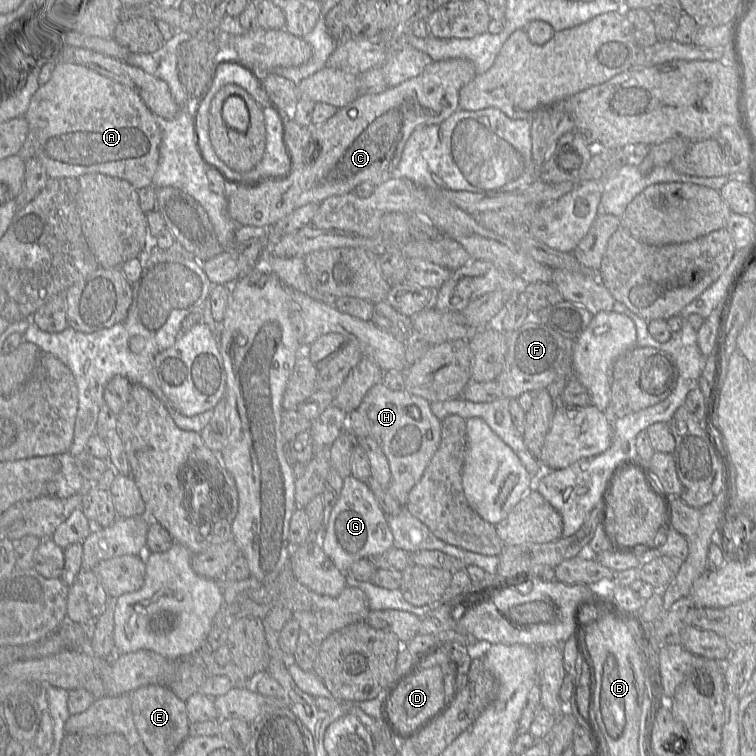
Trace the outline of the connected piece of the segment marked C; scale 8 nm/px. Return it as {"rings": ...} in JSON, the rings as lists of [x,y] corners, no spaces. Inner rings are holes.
{"rings":[[[467,59],[433,61],[421,74],[401,84],[388,87],[376,94],[358,96],[350,104],[339,108],[328,120],[310,125],[312,134],[309,156],[304,163],[291,168],[290,172],[278,180],[268,181],[256,187],[230,187],[226,194],[228,213],[240,225],[269,227],[295,209],[308,203],[321,203],[333,195],[353,192],[362,182],[368,181],[378,186],[396,175],[401,153],[412,132],[423,126],[440,124],[459,110],[459,91],[476,76],[474,64]]]}

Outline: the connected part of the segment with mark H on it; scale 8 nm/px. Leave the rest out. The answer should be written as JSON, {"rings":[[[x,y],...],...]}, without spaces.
{"rings":[[[381,381],[374,385],[366,393],[361,404],[348,414],[347,423],[348,430],[357,439],[371,437],[379,444],[387,458],[391,472],[388,491],[401,506],[405,506],[409,492],[422,478],[441,440],[441,421],[432,413],[430,403],[426,399],[412,395],[405,390],[391,390]]]}

